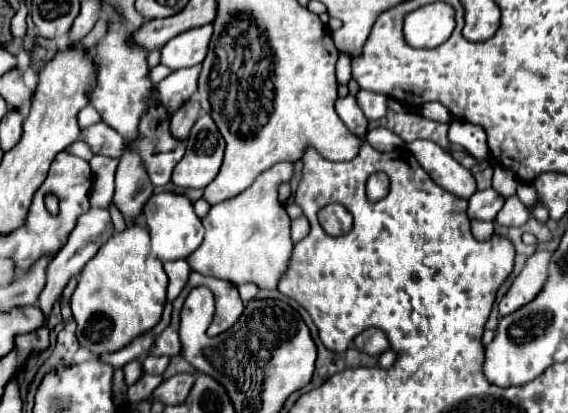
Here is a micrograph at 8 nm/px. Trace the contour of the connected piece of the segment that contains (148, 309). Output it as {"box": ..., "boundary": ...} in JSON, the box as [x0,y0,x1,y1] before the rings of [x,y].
{"box":[71,226,167,358],"boundary":[[[127,226],[123,232],[113,234],[97,252],[97,256],[83,268],[79,274],[79,284],[71,298],[71,310],[73,318],[77,322],[75,336],[83,348],[87,348],[95,358],[117,352],[119,348],[125,348],[135,336],[141,336],[143,332],[151,330],[155,324],[159,324],[163,306],[167,300],[167,274],[163,270],[163,264],[151,256],[149,250],[149,232],[145,226]]]}

